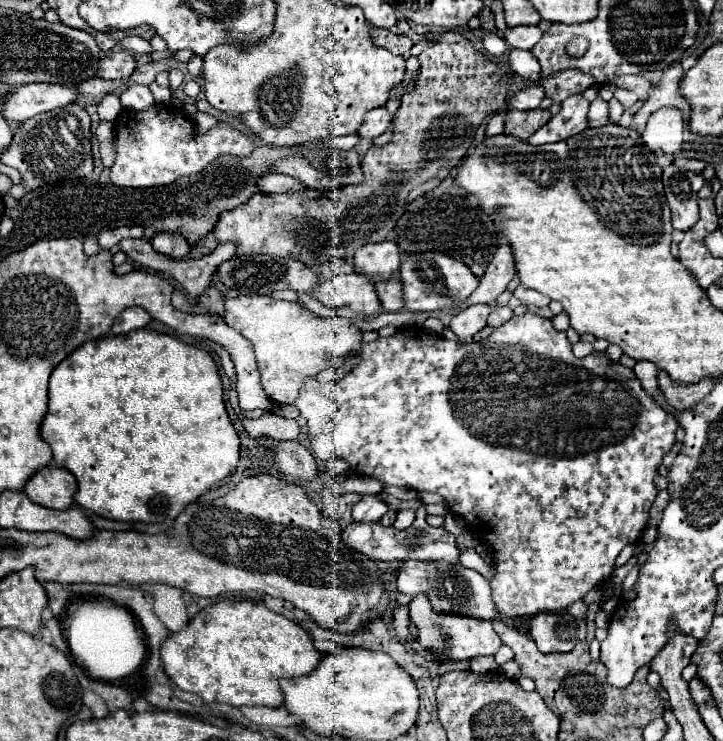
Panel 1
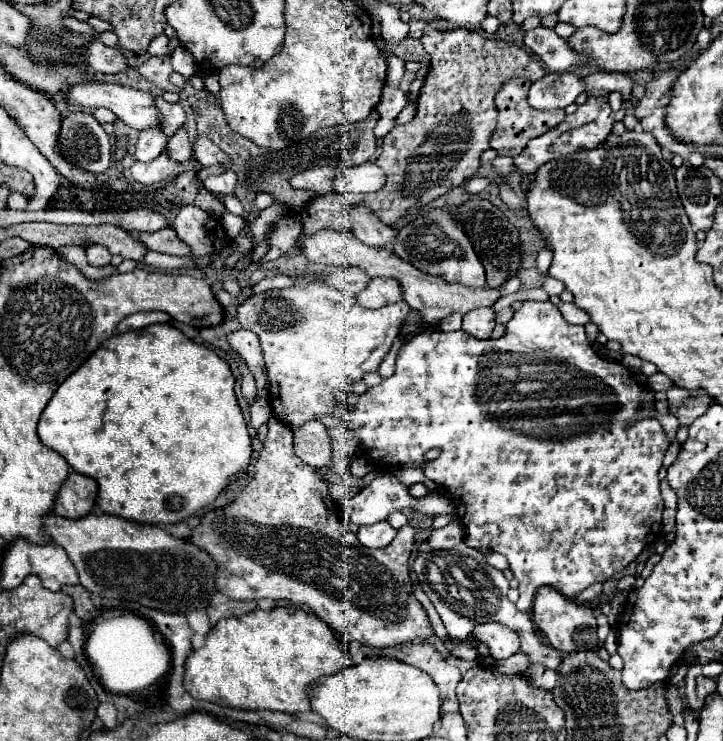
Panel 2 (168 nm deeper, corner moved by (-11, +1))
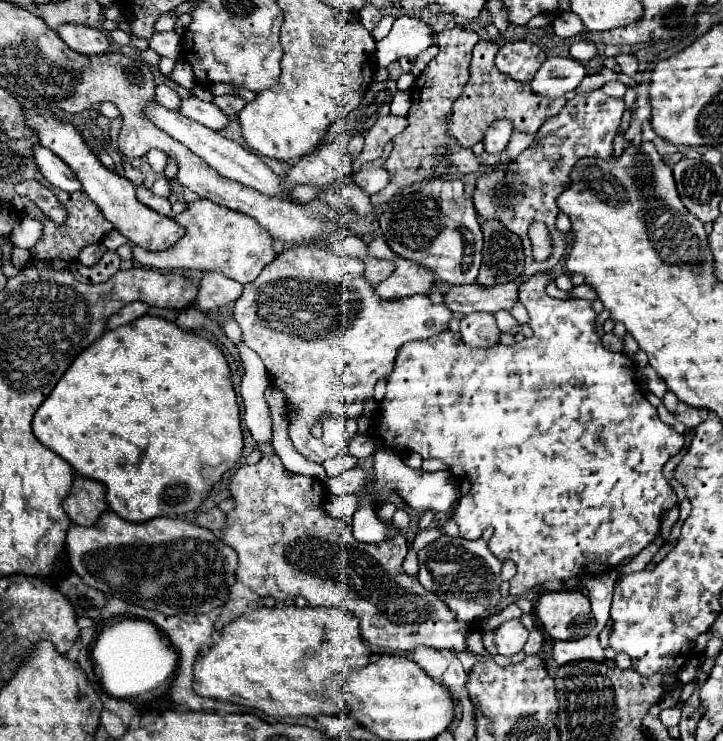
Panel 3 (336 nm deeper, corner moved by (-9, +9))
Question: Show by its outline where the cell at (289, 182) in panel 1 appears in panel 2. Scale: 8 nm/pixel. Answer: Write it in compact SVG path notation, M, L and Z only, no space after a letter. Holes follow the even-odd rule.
M330 165L314 167L314 169L306 171L306 173L294 175L292 177L292 187L294 189L312 189L318 195L320 193L330 193L332 191L332 181L336 179L336 175L340 175L340 171L346 171L350 167L352 165L342 165L342 167L330 167Z

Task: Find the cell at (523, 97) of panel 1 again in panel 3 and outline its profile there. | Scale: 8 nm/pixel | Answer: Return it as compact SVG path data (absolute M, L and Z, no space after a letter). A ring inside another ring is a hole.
M548 57L546 63L536 71L530 87L534 93L556 99L570 91L574 91L582 79L586 77L586 69L572 57Z

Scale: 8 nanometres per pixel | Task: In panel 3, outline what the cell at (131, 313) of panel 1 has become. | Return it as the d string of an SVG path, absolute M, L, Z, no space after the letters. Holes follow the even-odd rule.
M140 301L130 303L130 305L122 307L122 311L118 311L116 315L112 315L112 317L110 317L110 323L106 323L106 327L108 327L108 329L116 329L116 327L120 327L120 325L132 323L132 321L136 321L138 317L146 315L148 309L150 309L150 307L148 307L146 303L140 303Z

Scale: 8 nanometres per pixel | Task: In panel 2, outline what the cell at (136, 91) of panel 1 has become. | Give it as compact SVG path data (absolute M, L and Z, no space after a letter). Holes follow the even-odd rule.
M158 97L156 99L156 107L162 113L162 121L164 121L164 127L162 129L164 129L164 135L166 137L172 137L174 131L186 123L186 113L184 113L182 105L180 103L174 103L172 105L172 103L166 103L162 97Z

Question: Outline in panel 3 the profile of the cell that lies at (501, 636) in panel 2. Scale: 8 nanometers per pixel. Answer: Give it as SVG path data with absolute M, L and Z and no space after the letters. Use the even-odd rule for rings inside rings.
M520 619L504 621L504 623L494 631L496 651L498 651L500 655L506 655L506 657L510 657L510 655L522 651L526 639L528 639L528 631L526 631L524 625L520 623Z

